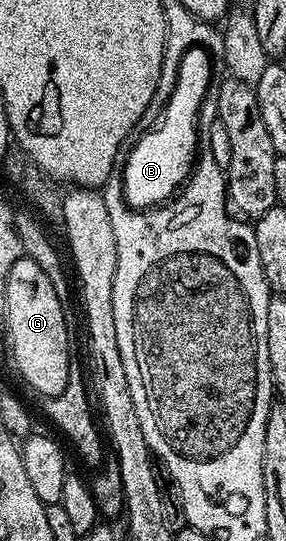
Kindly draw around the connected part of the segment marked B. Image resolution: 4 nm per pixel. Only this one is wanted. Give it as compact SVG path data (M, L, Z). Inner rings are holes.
M194 45L193 47L186 49L185 55L181 57L181 63L178 64L177 82L174 84L172 98L169 99L168 106L161 111L161 118L158 122L158 125L154 126L153 128L150 128L153 130L151 130L149 133L146 134L144 132L140 136L138 143L143 145L143 149L139 149L138 145L136 146L135 157L131 157L131 165L129 165L128 169L125 170L125 179L127 180L127 189L125 190L125 192L127 192L128 194L128 198L126 201L131 208L150 209L157 207L161 205L163 202L170 200L174 196L174 193L181 187L181 185L178 182L178 179L179 177L183 176L183 173L186 173L187 161L189 161L191 158L191 145L194 144L194 136L197 132L199 132L199 112L204 106L205 101L203 101L203 99L206 97L209 91L209 87L213 79L213 73L215 73L215 66L213 66L213 64L211 64L211 62L209 61L208 52L205 51L204 48L197 47L196 45Z

